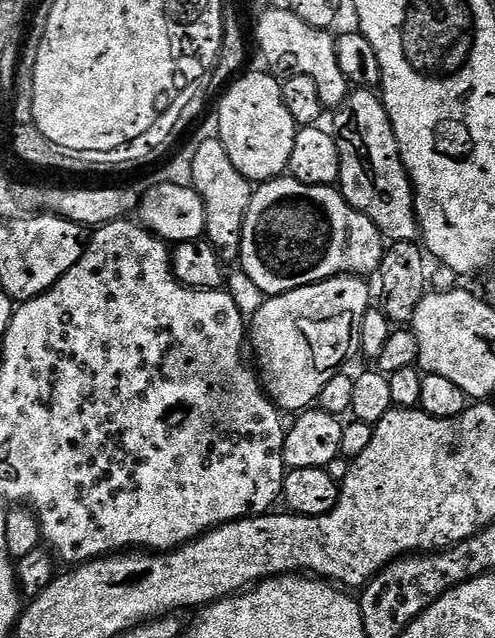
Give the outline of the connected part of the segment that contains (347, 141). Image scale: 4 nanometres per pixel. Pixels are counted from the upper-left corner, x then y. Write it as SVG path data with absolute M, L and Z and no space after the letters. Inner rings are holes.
M356 88L348 96L338 110L335 125L339 128L337 140L339 142L339 179L338 188L343 197L358 213L365 213L371 218L371 222L380 227L386 225L399 225L403 217L411 217L415 190L411 188L411 178L407 176L407 168L399 154L399 144L395 138L395 132L391 126L389 115L383 106L382 96L370 89Z

